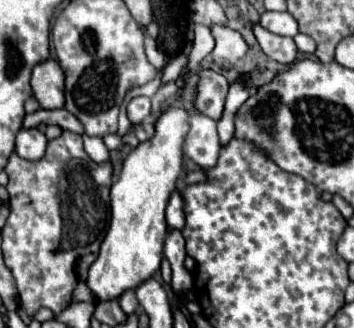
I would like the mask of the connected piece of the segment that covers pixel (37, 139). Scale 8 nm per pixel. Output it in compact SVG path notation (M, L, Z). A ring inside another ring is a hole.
M22 128L16 134L16 154L24 160L40 160L46 152L46 142L46 136L38 128Z

